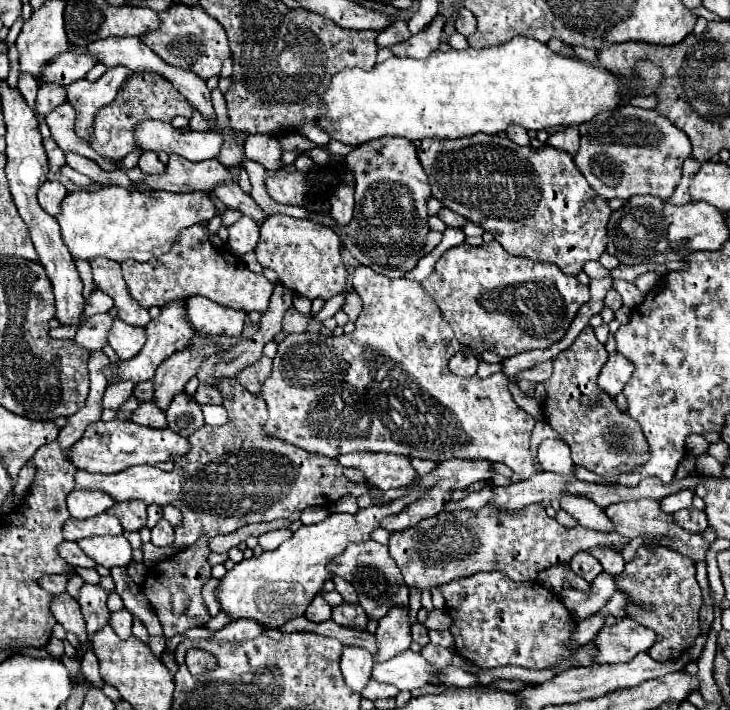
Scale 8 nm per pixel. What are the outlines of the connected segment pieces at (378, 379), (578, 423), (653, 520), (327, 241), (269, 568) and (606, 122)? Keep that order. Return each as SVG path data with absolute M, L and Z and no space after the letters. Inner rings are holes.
M358 267L354 271L354 279L352 279L354 289L358 291L358 295L364 301L364 309L360 313L360 317L356 319L356 331L350 335L322 335L322 333L294 333L294 335L286 335L284 341L278 343L278 353L272 361L272 373L270 377L262 383L262 397L268 405L270 417L266 421L266 433L276 435L278 439L298 445L300 449L306 451L318 451L322 455L328 457L338 457L340 453L354 453L354 451L386 451L386 453L398 453L398 455L412 455L418 459L432 459L432 461L446 461L446 459L488 459L488 461L498 461L508 465L514 473L518 473L520 477L528 479L536 473L532 455L530 455L530 435L534 429L534 419L516 405L516 401L512 399L512 393L508 389L508 379L504 373L496 373L490 375L486 379L480 377L458 377L448 369L448 361L454 353L460 351L460 343L454 337L452 329L446 325L446 321L442 319L442 315L438 313L438 307L434 305L434 299L422 289L420 283L416 281L408 281L408 279L390 279L384 275L374 273L370 267Z
M586 327L570 349L554 359L552 377L544 381L546 399L542 403L542 413L546 415L546 423L568 443L574 465L608 481L616 481L622 473L630 473L636 465L644 465L650 459L650 451L640 425L626 411L620 411L614 399L598 385L598 373L606 359L608 351L596 339L594 329Z
M638 499L638 501L624 501L624 503L614 503L606 509L608 519L614 523L614 529L624 535L624 537L644 537L646 545L650 543L658 543L658 545L668 545L676 551L680 551L682 555L690 557L692 561L702 561L706 559L706 551L708 551L708 543L702 539L702 535L698 533L686 533L684 529L678 529L678 525L674 525L672 515L664 513L660 509L658 501L650 501L650 499Z
M272 215L260 227L260 243L256 257L262 267L270 267L278 273L284 287L308 299L330 299L346 289L348 271L340 259L340 237L322 225L314 225L308 219L294 219L286 215Z
M412 491L410 495L396 499L388 505L372 505L366 509L360 509L356 515L348 513L332 513L328 519L314 523L314 525L302 525L294 537L284 541L274 551L264 551L260 557L244 559L234 565L232 571L220 579L220 585L216 587L216 599L220 603L220 609L232 619L252 619L264 627L278 629L286 621L304 615L306 607L322 591L322 585L326 579L332 579L332 573L328 573L326 565L346 549L346 545L362 543L370 539L372 529L380 525L380 521L386 515L400 513L406 505L416 501L422 493Z
M624 105L618 107L618 115L612 117L612 111L606 111L578 127L582 133L580 151L574 155L578 169L604 199L630 199L644 193L668 199L682 179L684 159L692 153L690 139L656 111Z

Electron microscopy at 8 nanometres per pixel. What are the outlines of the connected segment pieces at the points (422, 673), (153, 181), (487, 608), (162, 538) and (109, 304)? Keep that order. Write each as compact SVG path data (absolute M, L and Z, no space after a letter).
M410 649L372 667L372 679L394 685L398 691L414 691L428 685L434 677L436 669L428 661L422 661L420 653L412 653Z
M170 155L170 161L166 163L166 171L160 175L146 175L140 181L132 181L134 187L130 191L156 191L156 189L164 189L170 193L188 193L188 191L212 191L214 185L218 185L224 179L234 179L234 175L216 159L210 161L200 161L200 163L190 163L184 157L178 155Z
M476 573L458 581L450 581L440 587L448 615L452 617L450 633L454 635L454 651L460 653L470 663L492 669L504 665L518 665L526 669L546 669L556 665L562 659L568 659L572 651L568 649L568 637L574 631L574 617L562 605L560 597L550 589L538 585L538 581L530 583L514 583L504 573Z
M160 519L158 525L152 529L152 543L156 547L166 547L174 543L174 527L166 519Z
M93 291L84 308L83 314L87 317L98 314L106 313L114 307L114 301L102 293L102 291Z

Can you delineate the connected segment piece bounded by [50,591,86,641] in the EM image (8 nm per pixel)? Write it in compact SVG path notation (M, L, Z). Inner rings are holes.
M66 591L56 595L50 603L50 611L56 617L56 621L66 629L72 631L74 635L78 635L78 641L86 641L86 633L84 633L84 621L82 621L82 613L80 613L80 605L76 603L76 599L72 599Z

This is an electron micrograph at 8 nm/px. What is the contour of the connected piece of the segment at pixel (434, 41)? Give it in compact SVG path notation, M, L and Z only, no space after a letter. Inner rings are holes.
M436 17L430 27L426 27L422 33L412 35L408 41L392 45L390 51L396 57L414 57L414 59L426 59L432 51L436 51L440 45L440 35L444 27L444 17Z

